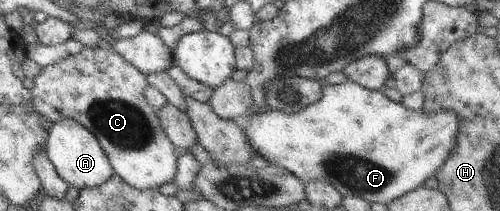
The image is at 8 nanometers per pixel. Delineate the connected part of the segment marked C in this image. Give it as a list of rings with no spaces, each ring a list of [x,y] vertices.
[[[98,47],[84,49],[60,62],[48,64],[48,66],[42,67],[40,73],[33,78],[33,83],[34,86],[30,90],[32,108],[42,118],[46,117],[50,122],[74,119],[88,128],[100,142],[114,172],[126,184],[138,190],[146,190],[158,189],[160,186],[174,181],[178,174],[178,152],[161,127],[157,111],[144,96],[144,89],[149,85],[148,81],[138,68],[132,66],[113,48],[110,50]]]

